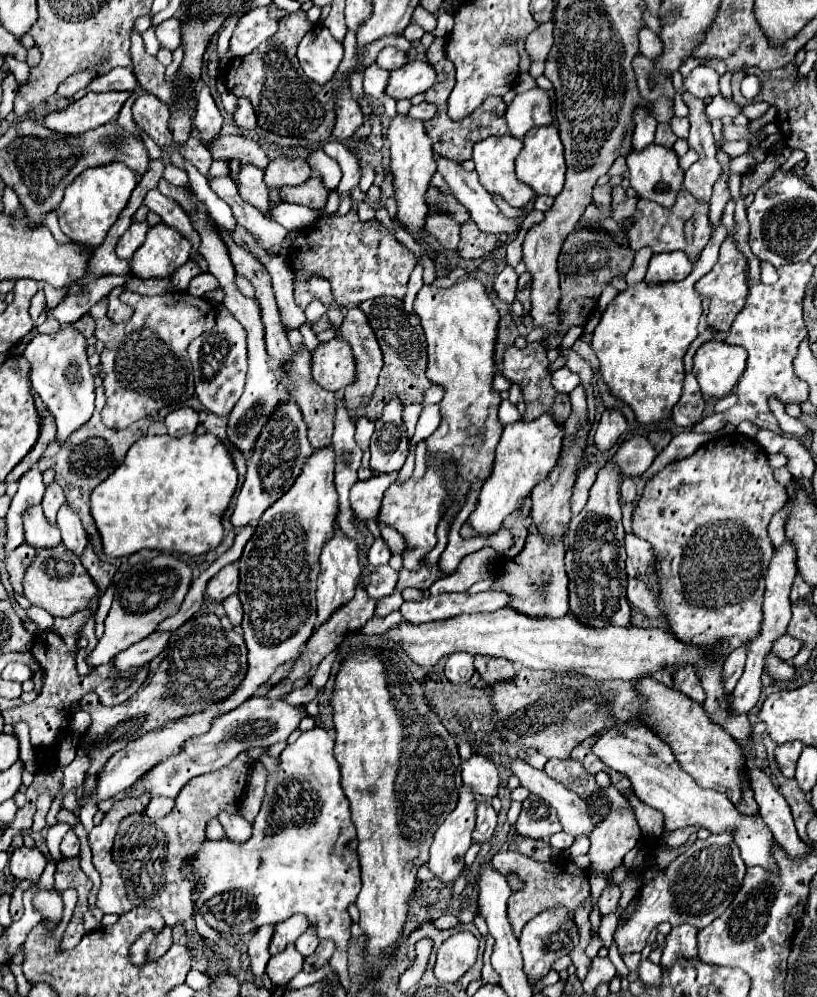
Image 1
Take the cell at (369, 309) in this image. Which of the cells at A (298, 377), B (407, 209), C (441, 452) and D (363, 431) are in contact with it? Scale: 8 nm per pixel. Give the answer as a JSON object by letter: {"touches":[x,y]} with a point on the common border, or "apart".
{"A":"apart","B":"apart","C":{"touches":[424,348]},"D":{"touches":[367,417]}}

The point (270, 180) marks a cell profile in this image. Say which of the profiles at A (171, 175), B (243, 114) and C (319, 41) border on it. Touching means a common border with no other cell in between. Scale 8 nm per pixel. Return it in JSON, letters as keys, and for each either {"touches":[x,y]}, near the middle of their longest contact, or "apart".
{"A":"apart","B":"apart","C":"apart"}

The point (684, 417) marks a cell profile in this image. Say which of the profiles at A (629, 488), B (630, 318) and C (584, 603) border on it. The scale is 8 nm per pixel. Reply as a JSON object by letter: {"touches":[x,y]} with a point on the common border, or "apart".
{"A":"apart","B":{"touches":[680,395]},"C":"apart"}

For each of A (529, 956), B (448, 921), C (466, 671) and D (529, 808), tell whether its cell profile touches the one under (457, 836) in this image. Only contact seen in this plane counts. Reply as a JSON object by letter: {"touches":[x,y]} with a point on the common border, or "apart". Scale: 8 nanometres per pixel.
{"A":"apart","B":"apart","C":"apart","D":"apart"}

